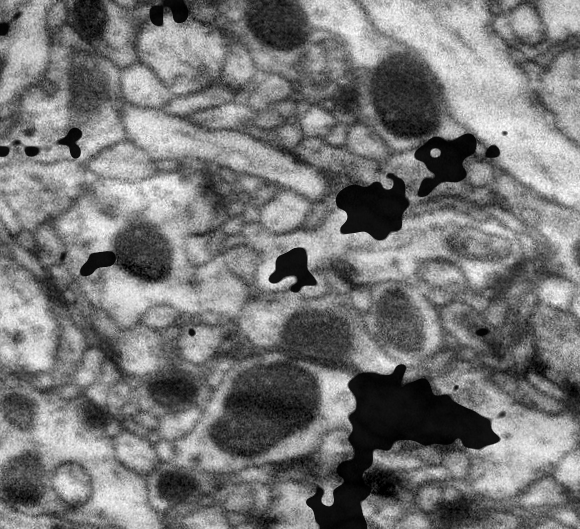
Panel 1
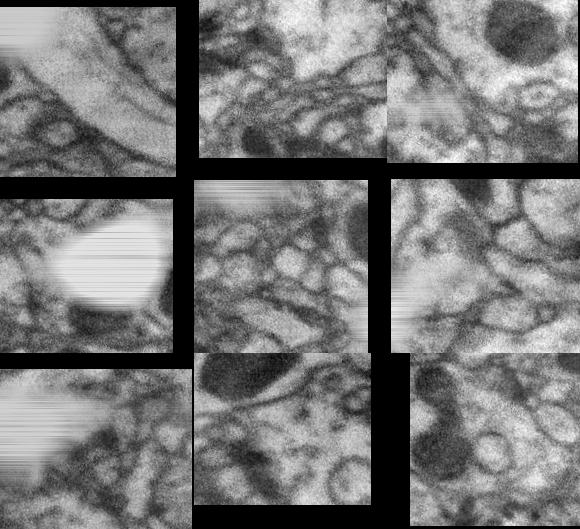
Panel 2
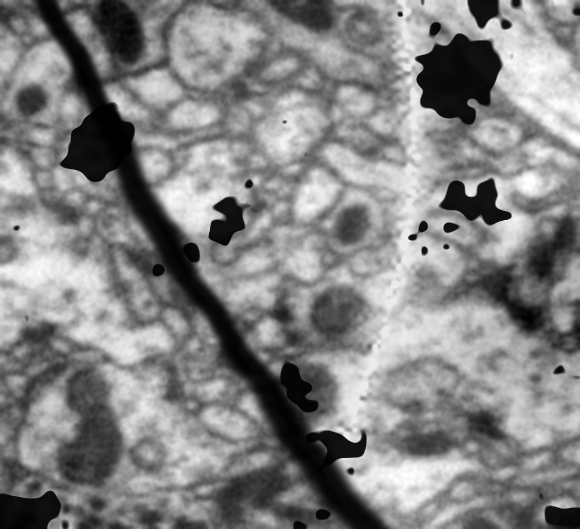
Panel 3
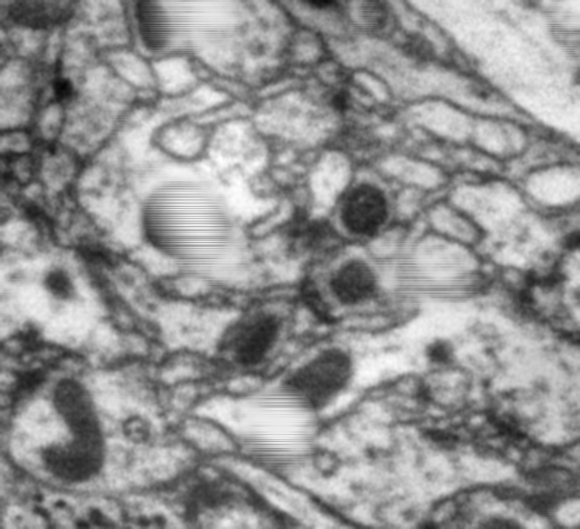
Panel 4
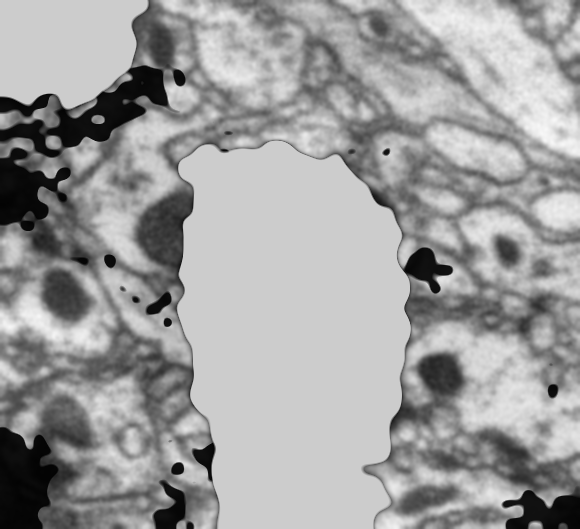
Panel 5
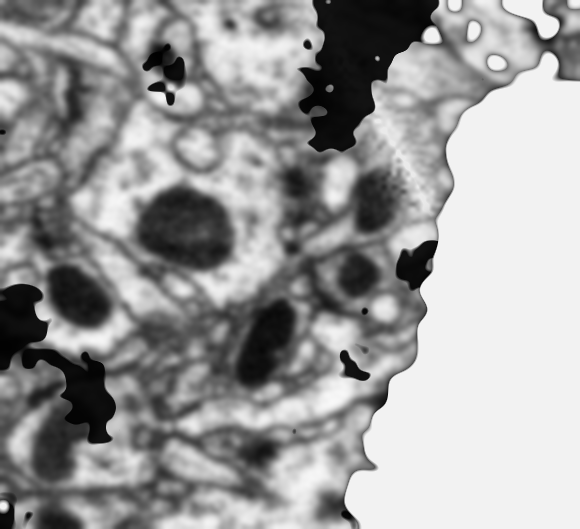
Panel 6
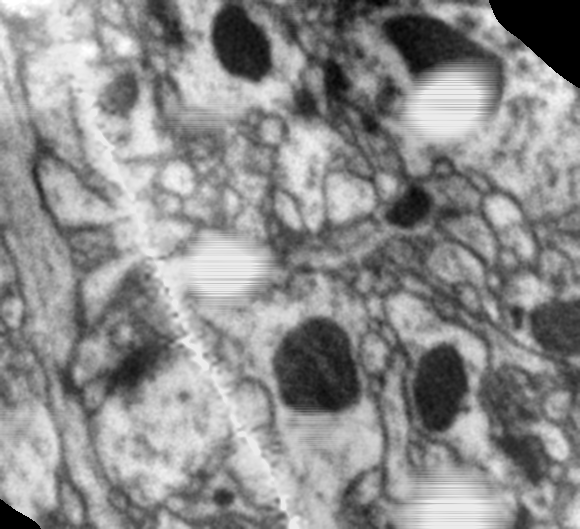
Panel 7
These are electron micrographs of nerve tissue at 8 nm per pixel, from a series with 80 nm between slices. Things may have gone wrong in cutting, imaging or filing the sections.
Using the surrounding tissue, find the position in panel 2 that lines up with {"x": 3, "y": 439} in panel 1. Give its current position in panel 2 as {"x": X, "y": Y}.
{"x": 418, "y": 413}

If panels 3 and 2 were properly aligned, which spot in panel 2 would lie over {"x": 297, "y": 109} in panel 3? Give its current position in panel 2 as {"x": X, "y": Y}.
{"x": 239, "y": 271}

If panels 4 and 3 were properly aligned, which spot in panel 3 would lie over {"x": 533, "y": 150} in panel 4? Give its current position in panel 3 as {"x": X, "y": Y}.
{"x": 526, "y": 147}

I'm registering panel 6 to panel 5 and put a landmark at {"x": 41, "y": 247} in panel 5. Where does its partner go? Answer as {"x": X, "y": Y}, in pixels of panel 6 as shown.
{"x": 45, "y": 247}

